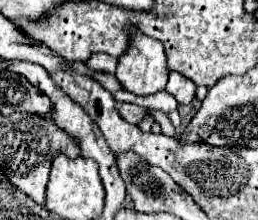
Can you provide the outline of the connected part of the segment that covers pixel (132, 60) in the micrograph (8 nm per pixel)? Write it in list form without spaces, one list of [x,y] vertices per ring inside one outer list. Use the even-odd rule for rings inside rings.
[[[134,33],[130,49],[118,59],[116,79],[124,91],[134,95],[154,95],[166,87],[168,69],[160,41]]]

